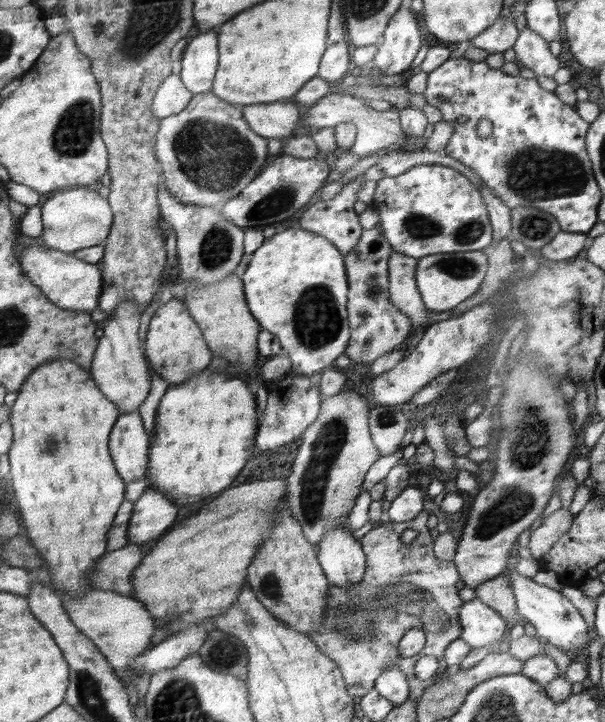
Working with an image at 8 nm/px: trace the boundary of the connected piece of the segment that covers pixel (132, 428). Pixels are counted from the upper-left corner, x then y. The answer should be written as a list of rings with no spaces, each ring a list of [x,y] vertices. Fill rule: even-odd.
[[[138,411],[124,414],[112,429],[111,457],[124,482],[145,479],[148,473],[148,454],[151,443],[144,432]]]

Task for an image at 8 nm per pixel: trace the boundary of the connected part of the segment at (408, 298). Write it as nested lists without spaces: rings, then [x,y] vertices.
[[[392,252],[390,258],[390,290],[391,300],[396,304],[396,308],[402,312],[402,314],[408,314],[408,318],[411,318],[412,323],[417,328],[418,326],[427,324],[430,320],[432,323],[445,321],[454,317],[452,309],[442,312],[430,311],[424,306],[422,301],[422,295],[416,286],[416,263],[418,259],[406,256],[404,253]]]

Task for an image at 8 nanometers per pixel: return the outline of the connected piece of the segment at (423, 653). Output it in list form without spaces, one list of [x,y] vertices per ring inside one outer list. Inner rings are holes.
[[[424,509],[408,522],[388,522],[374,525],[362,536],[367,555],[367,572],[358,585],[330,585],[328,605],[320,626],[314,629],[313,641],[327,658],[336,662],[348,685],[348,694],[363,697],[375,686],[375,681],[388,666],[398,666],[404,672],[410,697],[418,702],[424,690],[436,678],[446,675],[444,656],[447,646],[460,638],[462,622],[458,622],[458,610],[462,600],[458,596],[456,582],[460,580],[458,567],[453,561],[436,558],[432,552],[432,536],[426,526],[428,512]],[[404,530],[416,530],[418,535],[409,544],[400,540]],[[412,628],[425,632],[425,645],[416,658],[399,658],[398,642]],[[434,656],[438,660],[436,677],[420,680],[414,676],[414,665],[423,657]]]

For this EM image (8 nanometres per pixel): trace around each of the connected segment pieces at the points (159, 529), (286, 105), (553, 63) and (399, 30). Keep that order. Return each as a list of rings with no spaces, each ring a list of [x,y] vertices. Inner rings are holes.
[[[146,485],[142,495],[134,502],[134,513],[132,514],[130,525],[128,526],[128,544],[136,543],[145,546],[152,545],[159,536],[164,534],[166,529],[170,529],[175,518],[178,516],[179,507],[172,499],[168,499],[160,489],[154,485]]]
[[[288,100],[244,105],[244,118],[256,134],[264,138],[292,138],[300,125],[300,112]]]
[[[527,26],[518,33],[512,50],[516,59],[526,68],[534,70],[536,76],[554,76],[558,70],[558,58],[550,54],[547,40]]]
[[[400,6],[388,26],[384,29],[384,39],[378,46],[373,59],[374,65],[383,75],[404,72],[422,46],[422,34],[418,20],[410,12],[410,8]]]

